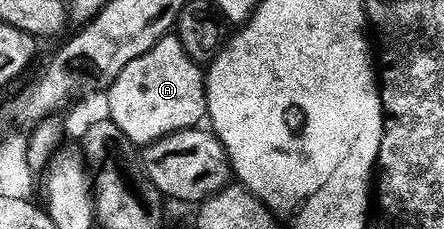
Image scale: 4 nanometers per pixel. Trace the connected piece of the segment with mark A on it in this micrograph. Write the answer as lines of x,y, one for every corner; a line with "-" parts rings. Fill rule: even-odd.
169,34
154,42
146,54
134,58
134,62
118,74
111,91
121,92
128,99
120,108
121,114
128,120
161,120
168,124
164,126
196,126
205,119
208,107
205,79
205,69
186,54
178,37

